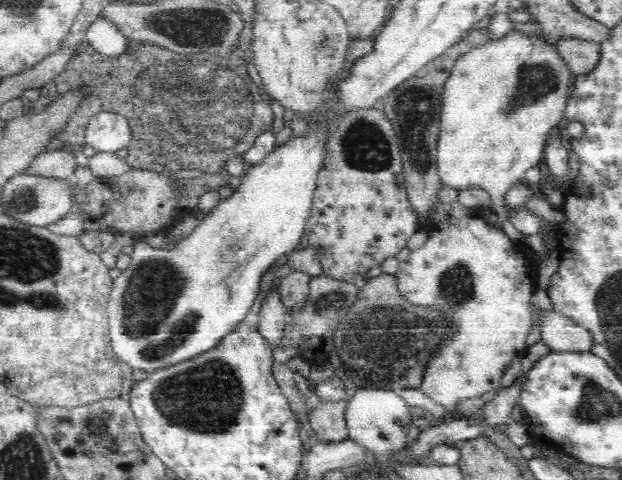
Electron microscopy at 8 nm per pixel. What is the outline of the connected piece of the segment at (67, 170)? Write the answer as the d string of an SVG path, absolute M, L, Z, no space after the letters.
M52 147L45 153L39 154L25 172L28 174L44 174L56 178L73 178L74 170L78 168L77 155L70 149Z

